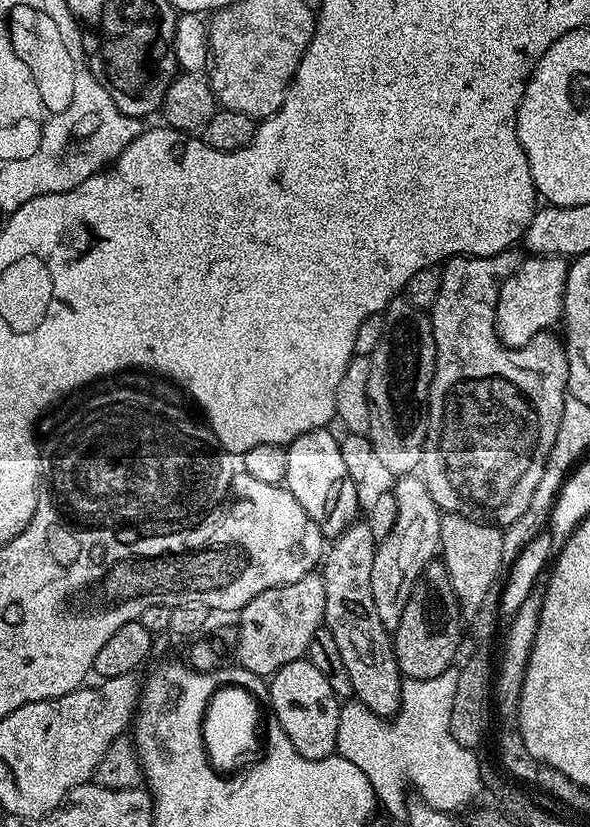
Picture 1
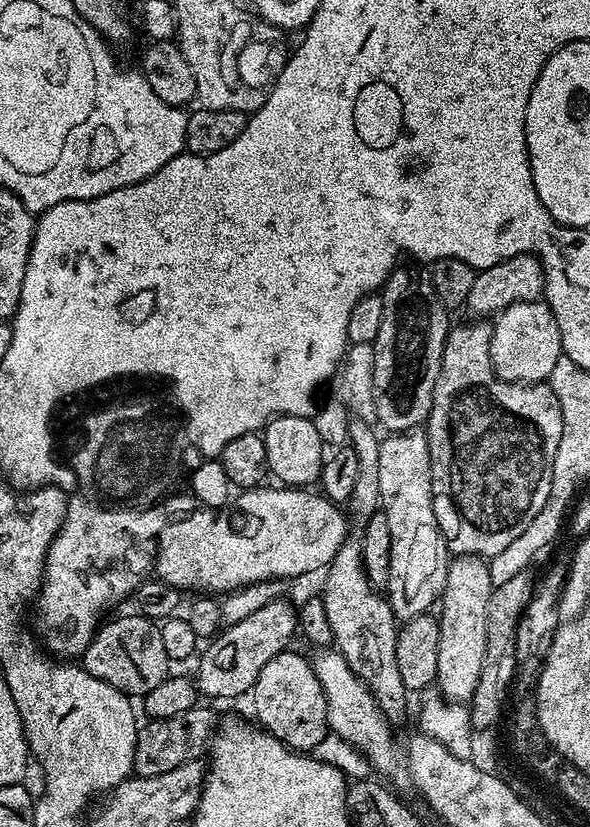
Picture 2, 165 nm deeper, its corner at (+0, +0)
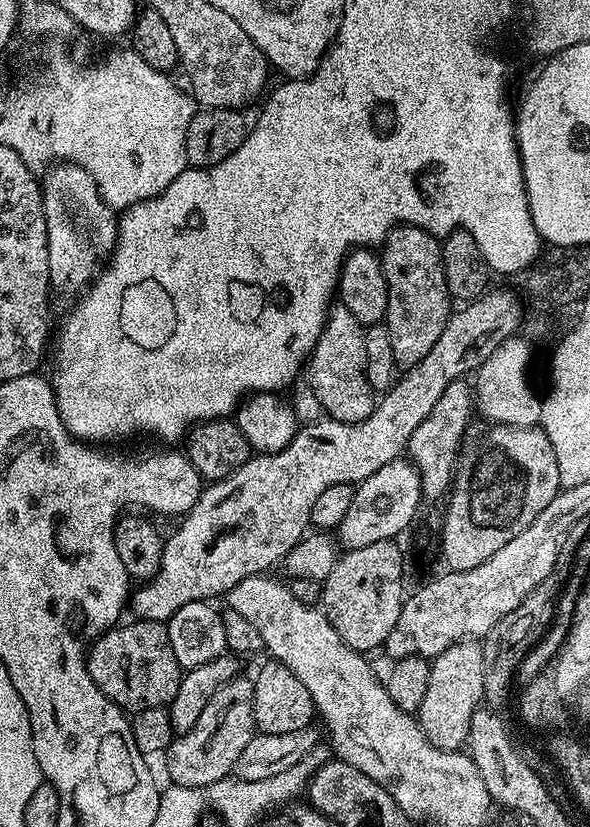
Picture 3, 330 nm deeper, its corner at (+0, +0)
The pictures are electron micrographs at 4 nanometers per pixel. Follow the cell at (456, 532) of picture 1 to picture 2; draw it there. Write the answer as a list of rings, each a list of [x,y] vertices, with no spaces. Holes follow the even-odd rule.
[[[456,556],[449,563],[446,586],[438,601],[438,674],[435,687],[446,700],[471,701],[482,658],[486,658],[486,605],[494,585],[483,556]]]

